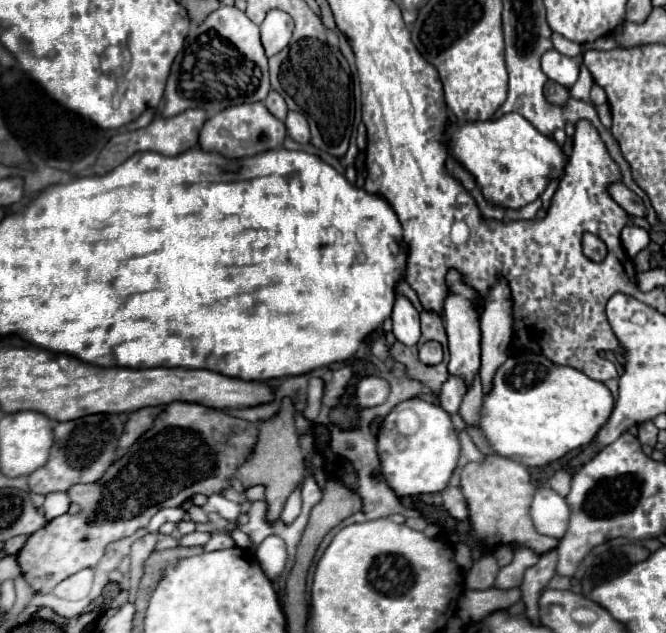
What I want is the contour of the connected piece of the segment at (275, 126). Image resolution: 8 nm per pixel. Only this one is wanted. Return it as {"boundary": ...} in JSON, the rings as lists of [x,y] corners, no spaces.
{"boundary":[[[245,103],[245,105],[233,105],[229,109],[223,109],[221,113],[207,119],[201,129],[199,143],[201,143],[201,149],[217,151],[225,157],[249,157],[249,155],[257,155],[257,153],[279,147],[285,135],[287,135],[287,129],[283,121],[275,119],[265,109],[263,103]]]}

